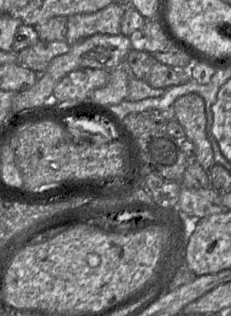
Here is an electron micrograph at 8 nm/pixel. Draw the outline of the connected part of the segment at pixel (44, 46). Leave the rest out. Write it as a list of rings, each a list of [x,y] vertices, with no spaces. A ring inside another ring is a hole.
[[[38,41],[17,54],[18,63],[36,73],[43,73],[52,59],[67,53],[70,45],[66,41]]]

